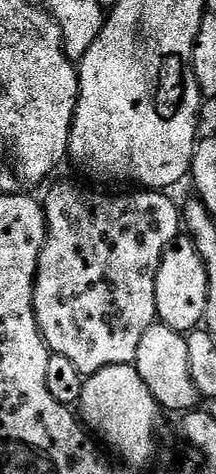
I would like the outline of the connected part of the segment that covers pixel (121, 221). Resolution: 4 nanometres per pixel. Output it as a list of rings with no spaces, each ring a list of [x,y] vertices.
[[[62,182],[50,190],[50,195],[44,198],[46,212],[46,239],[40,252],[38,271],[34,277],[34,311],[36,324],[40,328],[42,338],[51,354],[65,356],[83,376],[100,372],[109,366],[128,366],[136,360],[136,352],[140,348],[140,340],[144,340],[144,332],[155,325],[158,317],[156,308],[156,276],[162,263],[164,252],[180,237],[184,223],[180,213],[179,203],[174,203],[169,193],[161,190],[138,188],[135,194],[97,194],[94,190],[85,190],[82,186],[73,186],[70,182]]]

